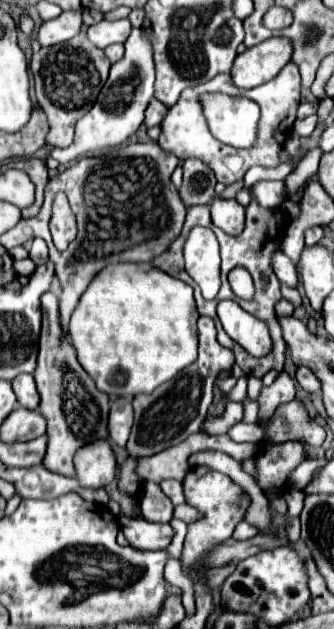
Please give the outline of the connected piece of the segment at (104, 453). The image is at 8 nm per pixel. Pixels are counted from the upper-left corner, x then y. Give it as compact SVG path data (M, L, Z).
M94 441L82 447L74 457L76 477L80 487L98 489L114 481L116 459L108 441Z

